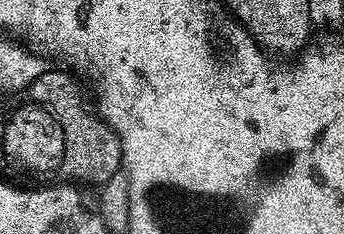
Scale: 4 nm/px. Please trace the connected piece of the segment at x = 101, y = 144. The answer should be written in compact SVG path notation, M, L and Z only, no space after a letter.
M49 70L42 74L29 85L27 95L32 95L31 103L49 109L59 118L62 134L65 136L65 152L59 171L68 175L65 177L69 181L89 180L95 186L103 186L110 178L114 178L116 172L121 171L124 159L120 139L116 131L105 120L101 120L99 115L91 111L84 112L84 96L80 93L81 81L71 71L63 71Z

